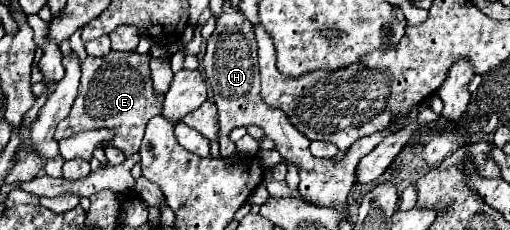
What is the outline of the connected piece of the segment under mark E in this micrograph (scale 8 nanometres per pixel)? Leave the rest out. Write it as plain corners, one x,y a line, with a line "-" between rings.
109,52
103,58
87,56
81,62
83,76
79,84
79,94
75,98
71,114
61,124
65,134
111,128
115,132
111,146
123,150
125,154
139,152
147,122
163,110
163,96
153,94
149,58
151,56
141,56
137,52

